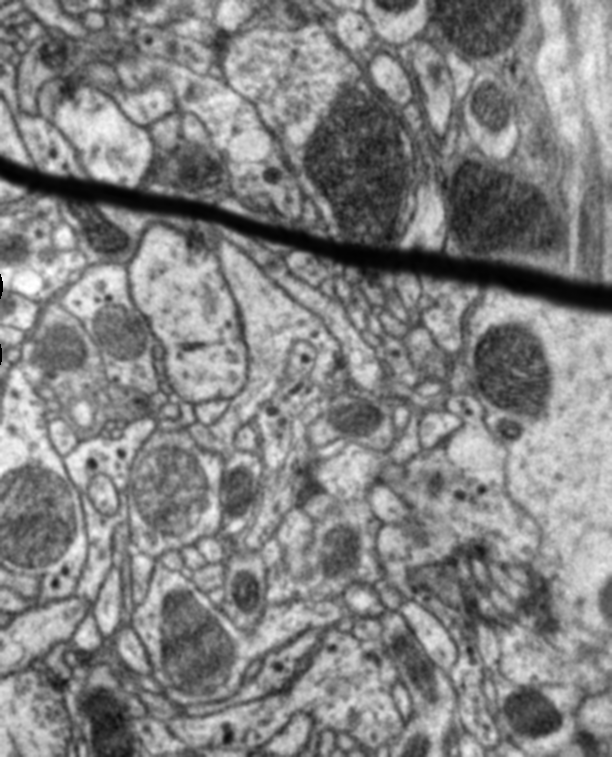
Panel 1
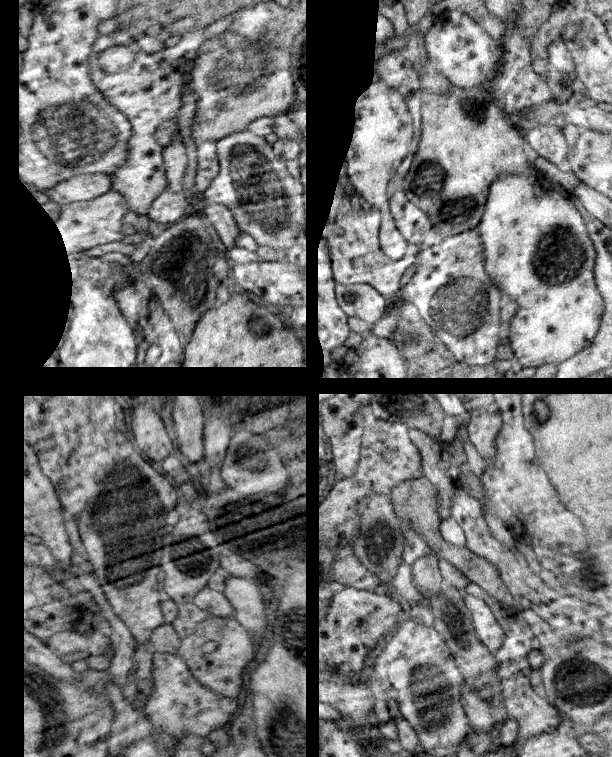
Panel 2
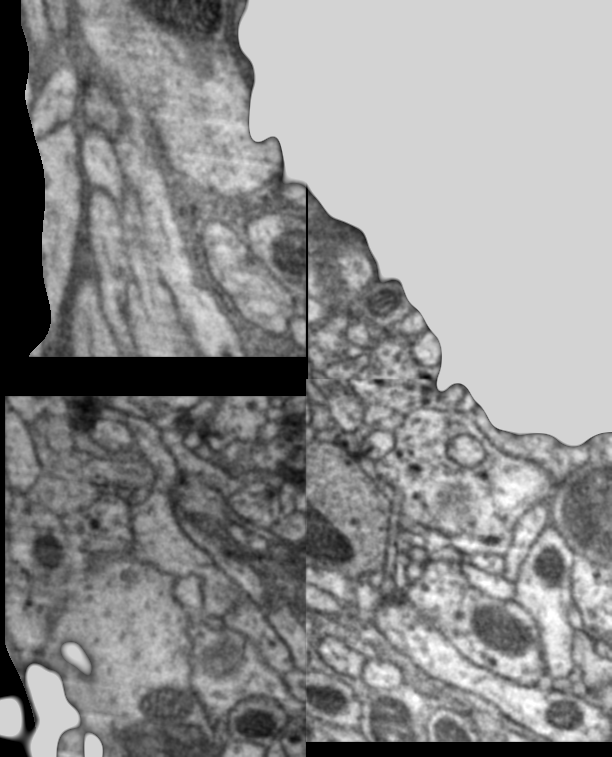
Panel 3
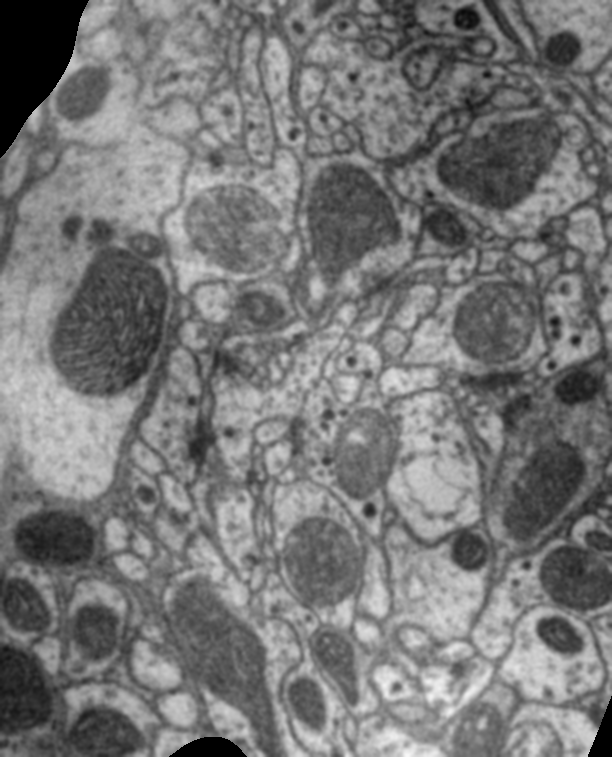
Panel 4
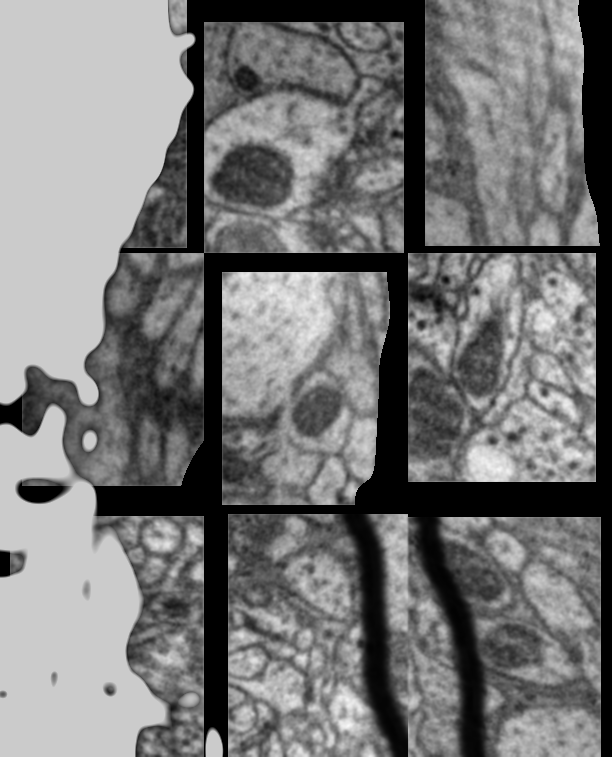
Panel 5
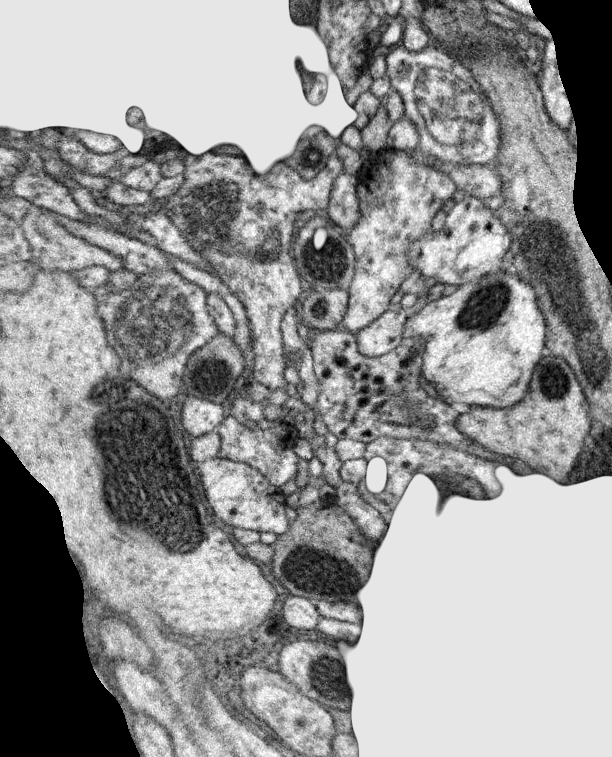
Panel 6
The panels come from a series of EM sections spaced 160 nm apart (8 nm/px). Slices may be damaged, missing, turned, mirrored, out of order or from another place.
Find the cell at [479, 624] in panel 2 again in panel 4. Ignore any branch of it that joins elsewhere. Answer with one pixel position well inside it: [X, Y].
[275, 63]

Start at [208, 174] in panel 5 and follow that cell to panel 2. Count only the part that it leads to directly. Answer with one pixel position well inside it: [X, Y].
[536, 242]

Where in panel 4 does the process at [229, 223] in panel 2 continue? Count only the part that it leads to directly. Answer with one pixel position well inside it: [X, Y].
[584, 231]

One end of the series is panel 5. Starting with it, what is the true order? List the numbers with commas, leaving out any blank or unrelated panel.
5, 3, 6, 4, 1, 2

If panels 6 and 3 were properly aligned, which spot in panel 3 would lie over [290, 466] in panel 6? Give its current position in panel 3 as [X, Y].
[314, 413]

